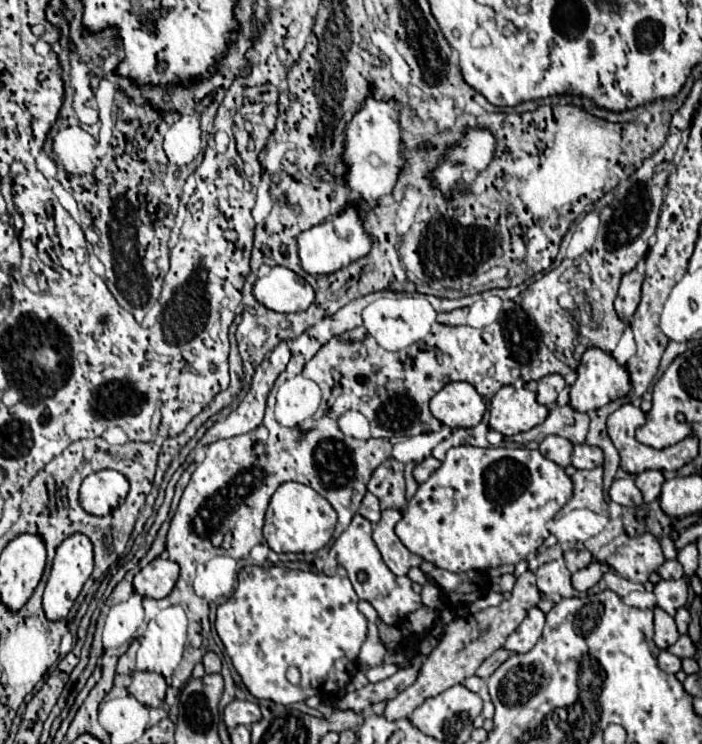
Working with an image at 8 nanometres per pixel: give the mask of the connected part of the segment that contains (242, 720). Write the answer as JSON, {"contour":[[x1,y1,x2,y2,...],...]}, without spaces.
{"contour":[[233,700,225,712,223,712,225,724,227,728,235,728,235,726,253,726,257,720,261,720,261,710,259,704,249,702,249,700]]}

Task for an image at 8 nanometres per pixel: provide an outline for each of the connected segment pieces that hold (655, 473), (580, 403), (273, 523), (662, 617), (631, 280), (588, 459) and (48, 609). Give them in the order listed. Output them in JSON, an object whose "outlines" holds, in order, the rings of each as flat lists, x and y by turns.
{"outlines":[[[645,470,645,472,635,476,635,484,641,490,645,502,653,502,659,498,663,482,665,480,663,480,663,474,659,470]],[[589,348,583,358,581,364,577,368,577,380,571,386,569,398,571,398,571,408,577,412,589,412,589,410,597,410,605,404,609,404,611,400,617,400,621,396,625,396,631,390,629,384,629,372,625,366,619,366,617,360,613,360,611,354,599,350,599,348]],[[285,482,277,488,277,492,273,494,273,498,269,502,263,536,269,544,269,548,275,550,277,554,317,552,331,540,335,522,337,522,337,514,323,496,319,496,313,488,309,488,305,484]],[[655,608,655,638,653,642,657,644,659,650,667,650,671,644,675,644,679,638,675,620,661,608]],[[633,270,621,278,619,294,615,298,615,312,623,322,629,322,633,318,633,314,641,302,641,282,643,282,643,276,637,270]],[[575,444,573,454,571,454,571,464,577,470,601,466,603,464,603,452,595,446,589,446,589,444]],[[73,534,69,536,55,554,53,560,53,568,45,586,45,594,43,594,43,610,45,616,49,616,49,620,61,620,67,616,67,612,71,610,75,598,79,596,83,584,89,580,93,572,93,544,85,534]]]}

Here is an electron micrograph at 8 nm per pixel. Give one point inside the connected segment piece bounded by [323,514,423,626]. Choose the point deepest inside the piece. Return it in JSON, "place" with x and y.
{"place":[392,596]}

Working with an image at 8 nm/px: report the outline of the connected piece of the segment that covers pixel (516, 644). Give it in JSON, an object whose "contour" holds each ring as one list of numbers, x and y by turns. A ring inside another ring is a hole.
{"contour":[[531,608,527,618,523,620,523,624,507,638,503,648,509,652,515,652,515,654,529,652,535,646,535,642,541,638,543,624,545,624,545,614,539,608]]}

